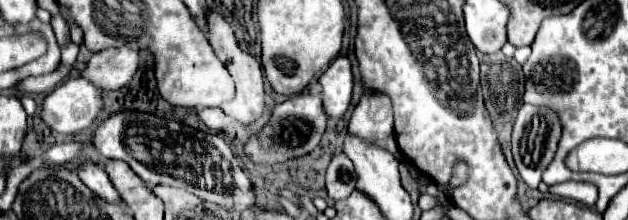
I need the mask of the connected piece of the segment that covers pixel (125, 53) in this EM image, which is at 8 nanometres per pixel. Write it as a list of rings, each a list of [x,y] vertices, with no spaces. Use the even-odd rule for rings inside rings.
[[[108,48],[92,54],[82,70],[82,78],[100,90],[118,90],[130,82],[140,66],[140,56],[132,48]]]

